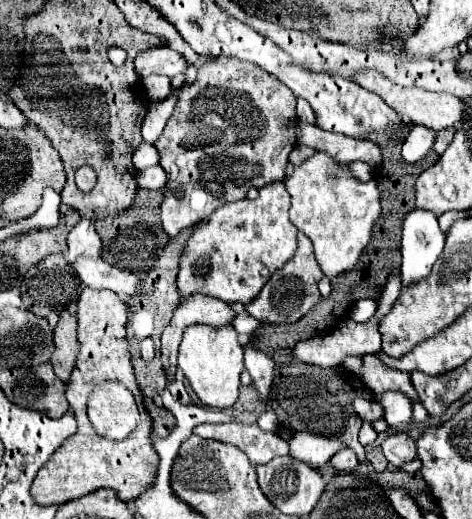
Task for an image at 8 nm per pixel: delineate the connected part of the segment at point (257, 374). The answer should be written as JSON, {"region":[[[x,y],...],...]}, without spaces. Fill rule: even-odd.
{"region":[[[247,344],[245,346],[245,370],[253,378],[253,386],[259,394],[259,402],[267,404],[271,384],[273,384],[273,370],[275,370],[271,356],[259,352],[257,348],[253,348],[253,344]]]}

